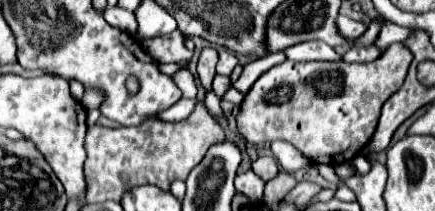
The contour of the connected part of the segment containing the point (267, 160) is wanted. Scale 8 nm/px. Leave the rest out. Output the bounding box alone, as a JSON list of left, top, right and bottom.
[252,156,278,180]

